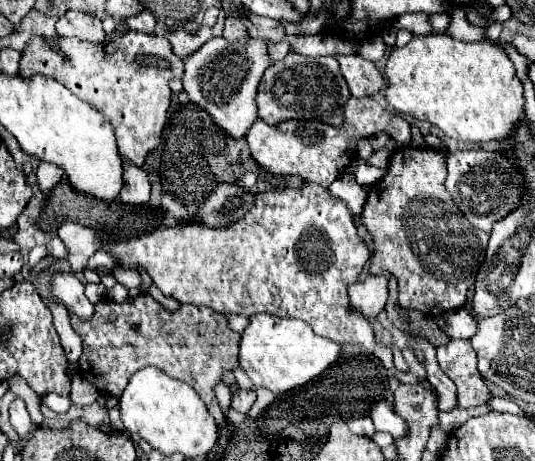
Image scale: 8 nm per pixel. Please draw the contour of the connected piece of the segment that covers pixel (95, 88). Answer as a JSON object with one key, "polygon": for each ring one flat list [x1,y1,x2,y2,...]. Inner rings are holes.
{"polygon":[[129,31,109,43,59,37,57,47,59,49,53,49,45,37,35,35,23,49,19,75,23,79,33,75,51,77,71,89,79,99,109,115,109,121,115,127,121,157,141,167,147,153,161,143,167,109,171,105,169,81,183,77,183,59,173,53,173,47,165,37,141,31],[59,51,67,53,69,61,65,61]]}

